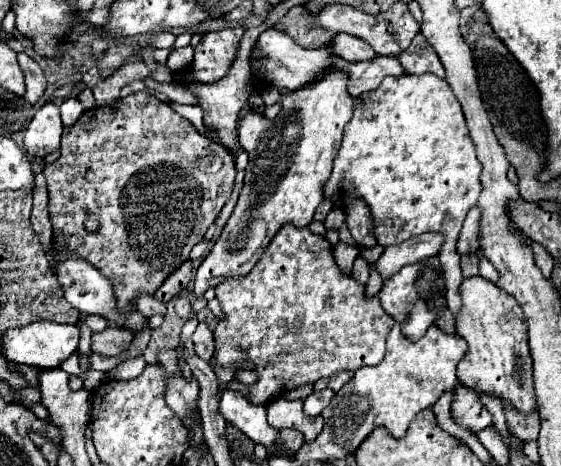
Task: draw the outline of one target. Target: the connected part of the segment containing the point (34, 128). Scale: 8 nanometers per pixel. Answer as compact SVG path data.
M53 102L39 106L23 134L23 144L27 154L43 158L45 154L59 150L61 132L63 124L59 116L59 106Z

